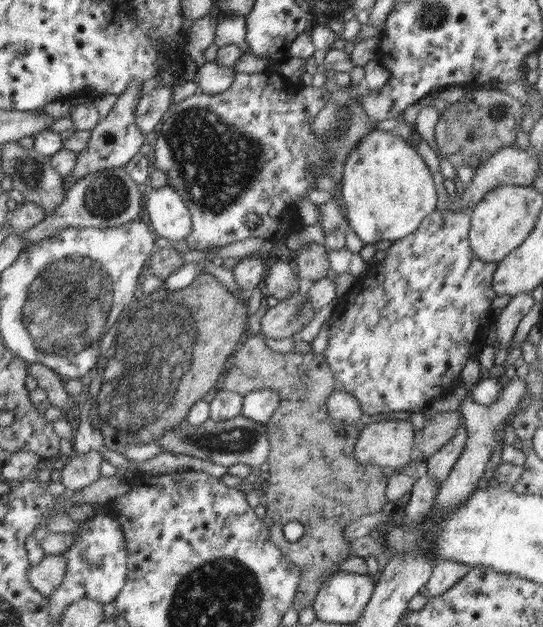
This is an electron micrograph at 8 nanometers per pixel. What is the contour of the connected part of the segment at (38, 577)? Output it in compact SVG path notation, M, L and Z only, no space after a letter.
M45 555L34 566L29 565L27 573L34 590L49 598L55 588L62 584L66 569L67 558L64 555Z

